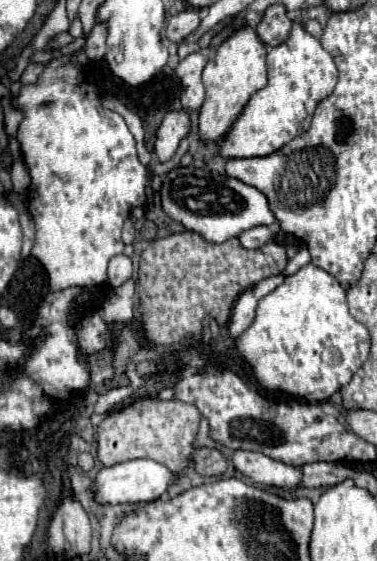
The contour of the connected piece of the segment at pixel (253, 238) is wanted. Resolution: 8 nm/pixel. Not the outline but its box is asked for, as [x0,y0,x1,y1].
[239,225,275,249]

